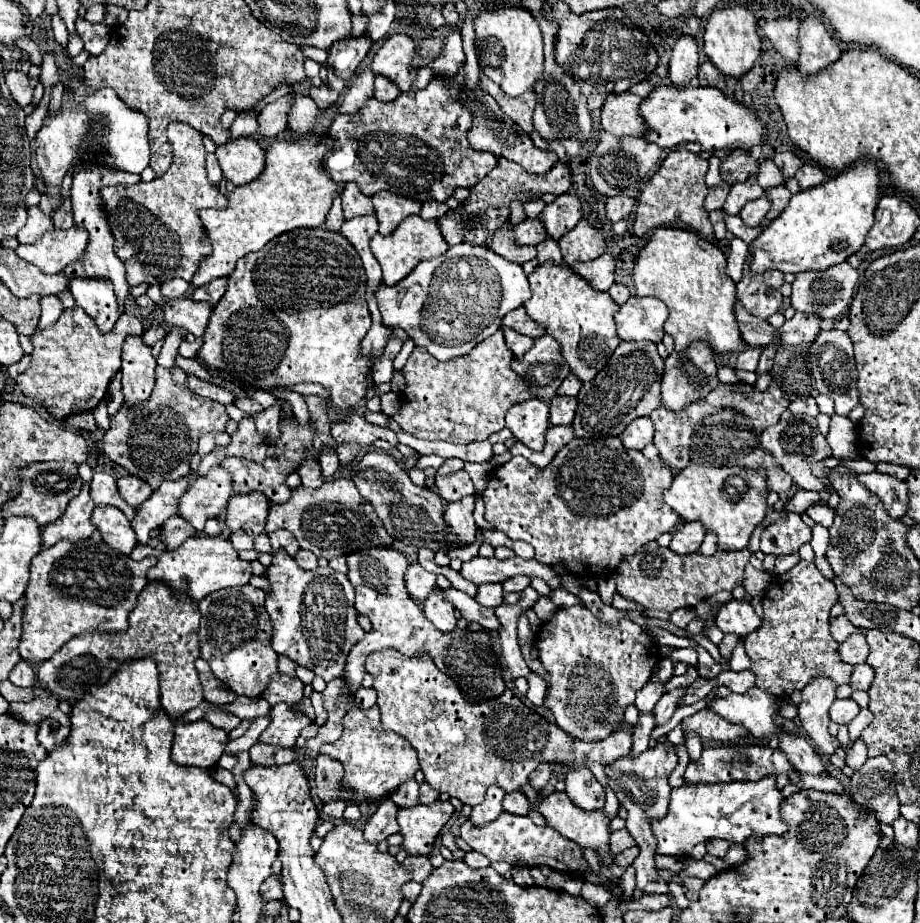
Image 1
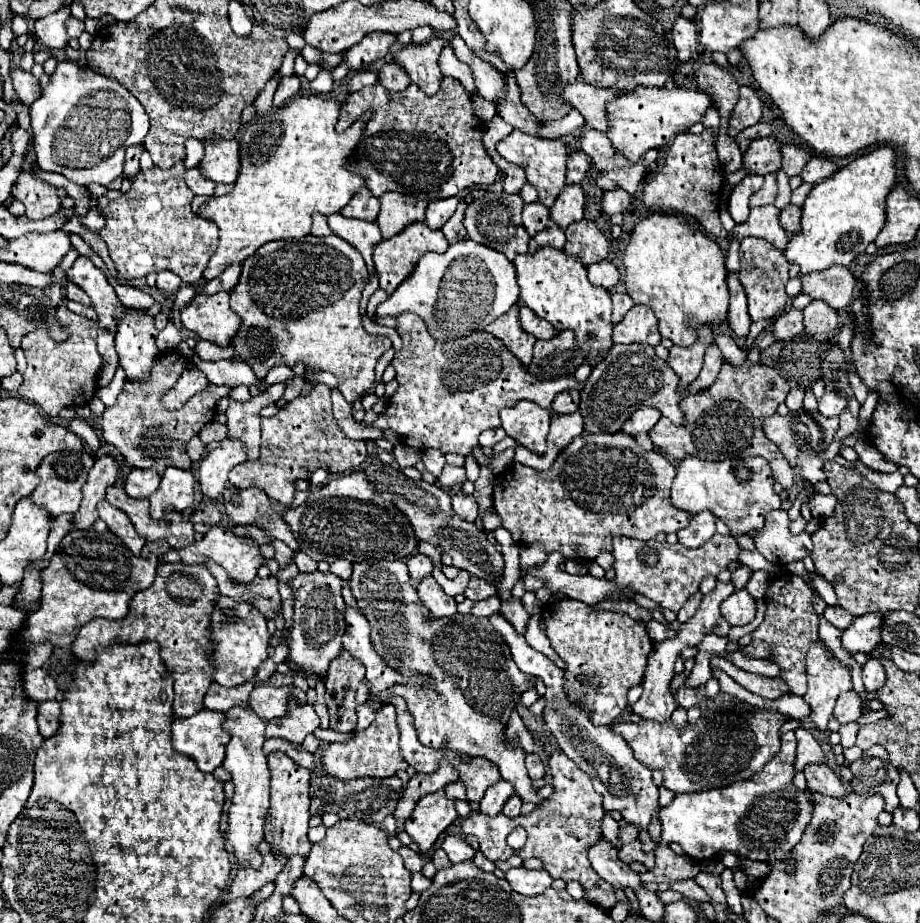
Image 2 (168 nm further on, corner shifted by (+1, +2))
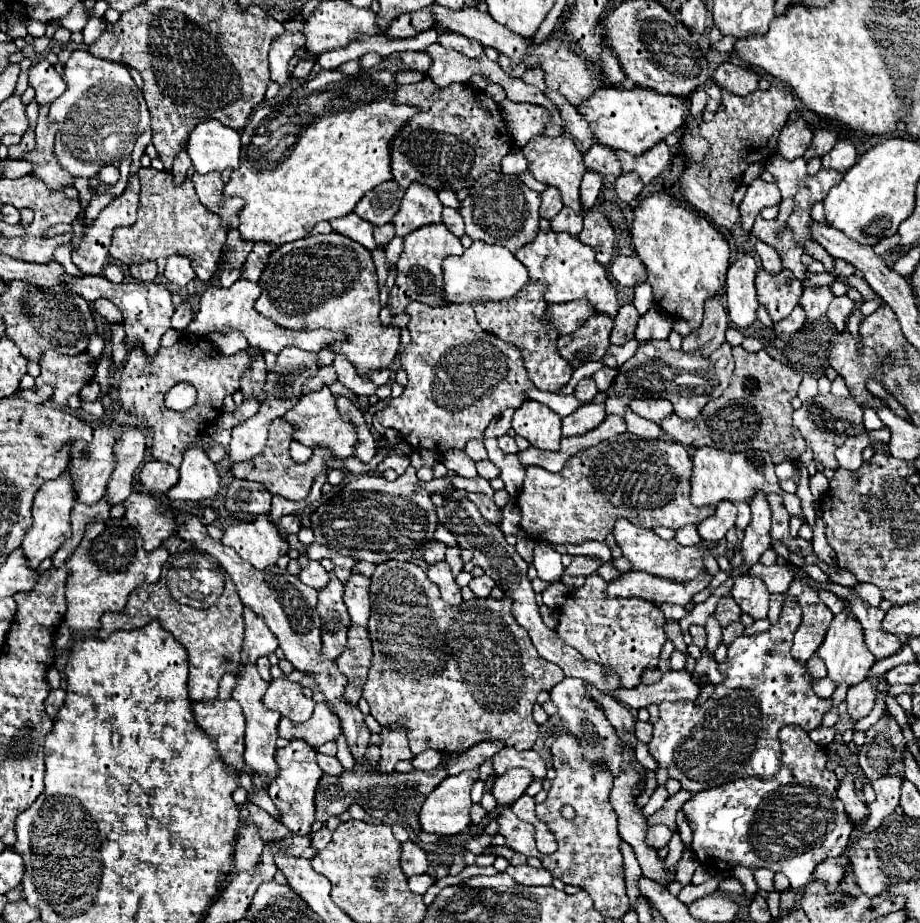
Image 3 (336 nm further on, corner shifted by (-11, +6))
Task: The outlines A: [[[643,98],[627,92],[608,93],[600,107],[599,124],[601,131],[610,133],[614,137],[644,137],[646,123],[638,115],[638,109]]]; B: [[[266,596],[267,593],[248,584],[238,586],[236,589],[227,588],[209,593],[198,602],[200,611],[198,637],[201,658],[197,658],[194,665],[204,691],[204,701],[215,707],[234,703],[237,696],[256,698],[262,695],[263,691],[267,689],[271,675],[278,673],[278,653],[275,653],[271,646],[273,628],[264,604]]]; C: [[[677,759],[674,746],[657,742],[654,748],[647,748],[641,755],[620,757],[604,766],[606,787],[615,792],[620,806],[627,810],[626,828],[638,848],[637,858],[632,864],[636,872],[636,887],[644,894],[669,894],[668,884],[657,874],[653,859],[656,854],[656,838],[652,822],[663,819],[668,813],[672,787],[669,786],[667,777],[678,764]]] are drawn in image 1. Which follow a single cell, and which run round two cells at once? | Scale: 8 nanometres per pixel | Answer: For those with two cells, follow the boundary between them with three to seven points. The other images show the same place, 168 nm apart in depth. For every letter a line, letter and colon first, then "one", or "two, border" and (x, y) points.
A: one
B: two, border (201, 658), (208, 664), (212, 674), (237, 695)
C: one

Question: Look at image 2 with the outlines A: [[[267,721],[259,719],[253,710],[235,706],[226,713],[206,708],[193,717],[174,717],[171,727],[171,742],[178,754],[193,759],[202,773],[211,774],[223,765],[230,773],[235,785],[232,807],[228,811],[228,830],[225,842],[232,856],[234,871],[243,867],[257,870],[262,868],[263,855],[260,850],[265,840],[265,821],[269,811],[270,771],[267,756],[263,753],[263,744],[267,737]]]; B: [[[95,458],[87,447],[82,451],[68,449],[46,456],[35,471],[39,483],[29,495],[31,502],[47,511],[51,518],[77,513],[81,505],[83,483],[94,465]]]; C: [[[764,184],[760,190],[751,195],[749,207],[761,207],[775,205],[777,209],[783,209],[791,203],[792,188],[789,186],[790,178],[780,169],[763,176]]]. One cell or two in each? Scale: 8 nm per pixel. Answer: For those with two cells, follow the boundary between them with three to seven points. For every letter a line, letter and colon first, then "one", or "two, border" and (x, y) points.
A: two, border (225, 713), (221, 726), (229, 735), (229, 741), (225, 745), (224, 758), (221, 764)
B: one
C: two, border (776, 172), (775, 183), (777, 192), (773, 204)

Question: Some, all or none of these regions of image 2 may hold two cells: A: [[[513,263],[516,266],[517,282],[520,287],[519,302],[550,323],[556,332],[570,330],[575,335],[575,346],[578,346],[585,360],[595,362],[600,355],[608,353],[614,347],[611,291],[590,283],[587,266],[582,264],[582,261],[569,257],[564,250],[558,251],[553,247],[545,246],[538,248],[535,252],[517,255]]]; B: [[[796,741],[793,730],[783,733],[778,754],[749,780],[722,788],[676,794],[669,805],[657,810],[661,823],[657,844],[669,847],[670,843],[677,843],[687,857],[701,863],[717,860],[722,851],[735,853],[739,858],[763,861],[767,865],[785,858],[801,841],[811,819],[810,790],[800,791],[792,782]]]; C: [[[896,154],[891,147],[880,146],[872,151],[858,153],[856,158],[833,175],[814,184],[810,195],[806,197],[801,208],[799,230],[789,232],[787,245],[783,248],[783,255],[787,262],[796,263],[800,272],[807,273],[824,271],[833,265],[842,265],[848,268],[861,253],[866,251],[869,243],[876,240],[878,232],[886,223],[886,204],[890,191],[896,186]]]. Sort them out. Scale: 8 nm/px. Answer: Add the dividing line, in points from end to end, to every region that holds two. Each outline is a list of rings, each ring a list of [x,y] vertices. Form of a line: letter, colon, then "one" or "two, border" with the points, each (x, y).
A: one
B: one
C: one

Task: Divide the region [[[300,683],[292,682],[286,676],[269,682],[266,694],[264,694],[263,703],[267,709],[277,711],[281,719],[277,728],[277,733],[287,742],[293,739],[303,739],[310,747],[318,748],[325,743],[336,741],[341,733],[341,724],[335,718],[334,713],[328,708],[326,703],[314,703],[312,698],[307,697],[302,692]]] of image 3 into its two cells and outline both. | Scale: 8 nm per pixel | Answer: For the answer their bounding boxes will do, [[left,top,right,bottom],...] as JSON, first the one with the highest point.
[[263,676,315,723],[277,703,341,748]]

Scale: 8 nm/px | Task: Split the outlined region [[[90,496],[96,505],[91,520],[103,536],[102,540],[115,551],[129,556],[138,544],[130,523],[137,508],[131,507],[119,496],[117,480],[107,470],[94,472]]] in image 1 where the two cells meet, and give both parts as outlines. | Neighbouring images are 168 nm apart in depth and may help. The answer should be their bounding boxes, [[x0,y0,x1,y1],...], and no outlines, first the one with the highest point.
[[90,470,137,522],[91,505,138,556]]

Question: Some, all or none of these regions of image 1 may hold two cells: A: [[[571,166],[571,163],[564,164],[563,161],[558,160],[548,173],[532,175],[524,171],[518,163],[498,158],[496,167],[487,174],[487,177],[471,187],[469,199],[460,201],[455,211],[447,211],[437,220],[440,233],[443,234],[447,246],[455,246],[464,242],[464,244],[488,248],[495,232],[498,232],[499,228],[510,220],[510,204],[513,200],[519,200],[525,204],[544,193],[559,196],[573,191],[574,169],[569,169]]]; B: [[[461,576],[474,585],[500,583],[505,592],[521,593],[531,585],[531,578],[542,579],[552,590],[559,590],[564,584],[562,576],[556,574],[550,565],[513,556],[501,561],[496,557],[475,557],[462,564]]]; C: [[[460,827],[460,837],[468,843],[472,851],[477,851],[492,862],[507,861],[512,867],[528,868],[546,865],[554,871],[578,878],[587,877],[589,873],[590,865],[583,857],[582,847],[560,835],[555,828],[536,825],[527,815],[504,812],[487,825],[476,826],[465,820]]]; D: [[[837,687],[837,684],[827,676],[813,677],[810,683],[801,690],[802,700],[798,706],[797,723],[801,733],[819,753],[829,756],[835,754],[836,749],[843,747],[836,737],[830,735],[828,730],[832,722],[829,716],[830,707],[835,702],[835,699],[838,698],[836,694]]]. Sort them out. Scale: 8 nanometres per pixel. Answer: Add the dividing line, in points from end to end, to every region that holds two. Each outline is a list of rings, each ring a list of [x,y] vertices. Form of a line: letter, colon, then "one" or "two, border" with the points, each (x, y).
A: one
B: two, border (530, 578), (523, 574), (516, 574), (510, 576), (502, 584)
C: one
D: one

